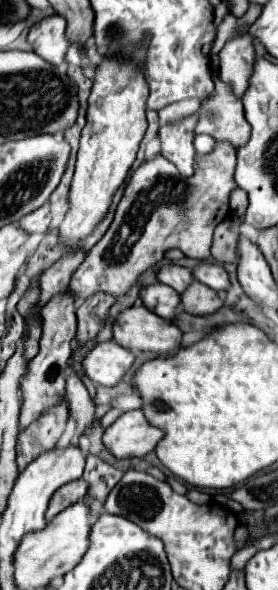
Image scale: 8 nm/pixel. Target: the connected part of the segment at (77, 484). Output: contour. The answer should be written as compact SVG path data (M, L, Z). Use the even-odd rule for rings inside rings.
M73 480L73 482L65 484L63 488L59 488L53 494L51 502L49 502L49 508L47 508L47 514L45 514L47 520L53 520L53 516L57 516L61 510L65 510L67 506L79 502L87 494L87 488L89 486L87 486L85 480Z

